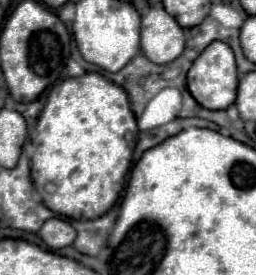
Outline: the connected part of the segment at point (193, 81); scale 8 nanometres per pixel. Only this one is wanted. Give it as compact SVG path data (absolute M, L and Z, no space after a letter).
M222 41L210 43L198 55L198 59L192 63L188 71L188 91L206 109L226 109L236 99L236 87L238 87L238 69L232 49Z

